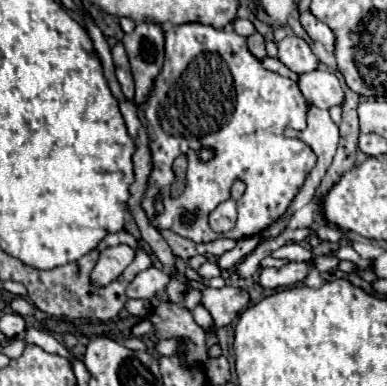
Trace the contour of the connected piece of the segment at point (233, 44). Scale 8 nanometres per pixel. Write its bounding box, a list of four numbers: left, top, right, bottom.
[138,23,316,243]

